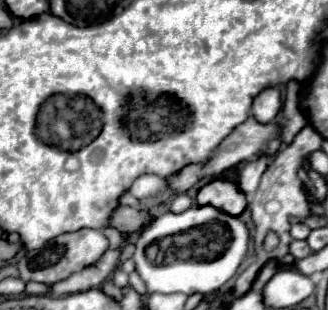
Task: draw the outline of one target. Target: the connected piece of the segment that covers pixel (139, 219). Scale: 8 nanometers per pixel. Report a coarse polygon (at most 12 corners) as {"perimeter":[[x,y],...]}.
{"perimeter":[[117,206],[109,226],[123,234],[139,232],[149,220],[147,212]]}

